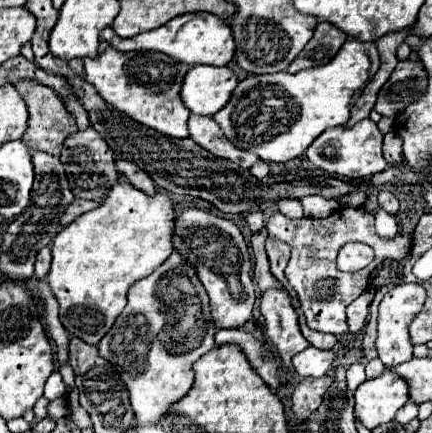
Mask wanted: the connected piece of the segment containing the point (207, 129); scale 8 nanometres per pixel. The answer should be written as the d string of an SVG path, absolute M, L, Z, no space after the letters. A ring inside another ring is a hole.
M191 114L187 124L189 124L189 134L191 134L189 138L219 158L227 158L227 160L239 164L241 168L251 168L259 160L255 154L239 150L237 146L233 146L225 138L219 124L211 116L205 118L205 116Z

